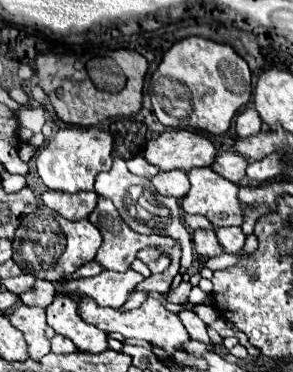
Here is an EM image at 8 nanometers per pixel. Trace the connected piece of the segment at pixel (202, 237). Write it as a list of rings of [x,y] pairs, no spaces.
[[[192,231],[192,241],[194,241],[194,249],[202,255],[202,257],[216,257],[222,255],[224,249],[218,241],[218,237],[214,235],[214,231]]]

